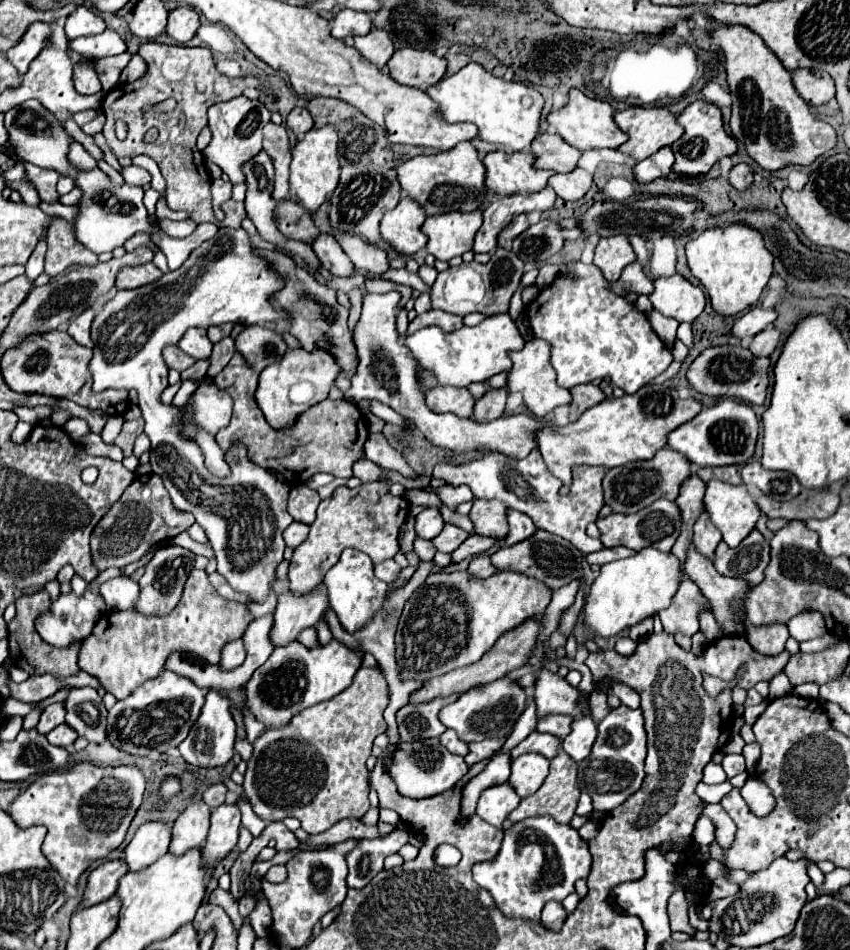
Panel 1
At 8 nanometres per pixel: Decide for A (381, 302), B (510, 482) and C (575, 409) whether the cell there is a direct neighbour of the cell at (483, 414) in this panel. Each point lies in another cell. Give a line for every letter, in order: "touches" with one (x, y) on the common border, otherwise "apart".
A: touches (485, 421)
B: apart
C: apart

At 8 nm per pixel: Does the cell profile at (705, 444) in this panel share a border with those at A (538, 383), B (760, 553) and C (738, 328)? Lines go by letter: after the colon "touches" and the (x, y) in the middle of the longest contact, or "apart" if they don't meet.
A: apart
B: apart
C: apart

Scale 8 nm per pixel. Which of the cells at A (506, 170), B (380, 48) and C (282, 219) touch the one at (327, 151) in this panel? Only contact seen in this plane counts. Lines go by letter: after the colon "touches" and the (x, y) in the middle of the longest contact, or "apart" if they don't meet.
A: apart
B: apart
C: touches (299, 204)

